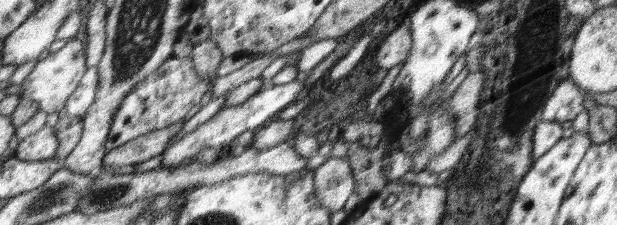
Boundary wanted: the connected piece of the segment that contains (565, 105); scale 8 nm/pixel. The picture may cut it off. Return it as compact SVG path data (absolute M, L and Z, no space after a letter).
M567 77L563 83L557 85L551 93L551 97L547 99L542 112L542 121L563 124L579 115L579 111L584 107L583 93L579 93L575 84L576 82Z

